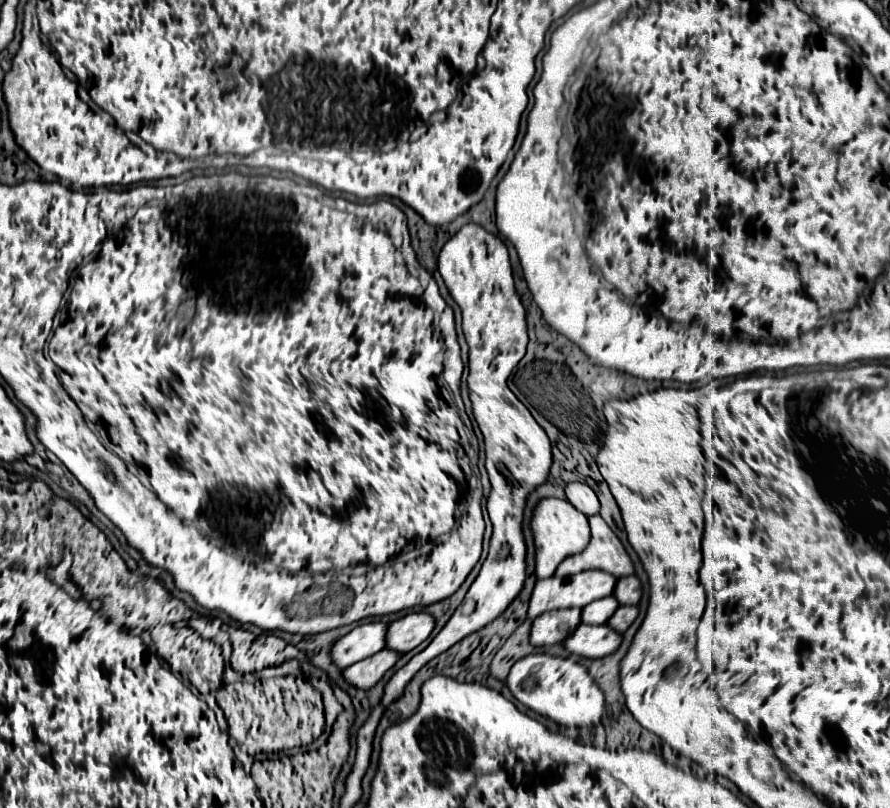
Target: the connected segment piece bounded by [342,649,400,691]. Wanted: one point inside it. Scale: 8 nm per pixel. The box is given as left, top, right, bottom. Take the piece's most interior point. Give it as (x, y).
(364, 675)

